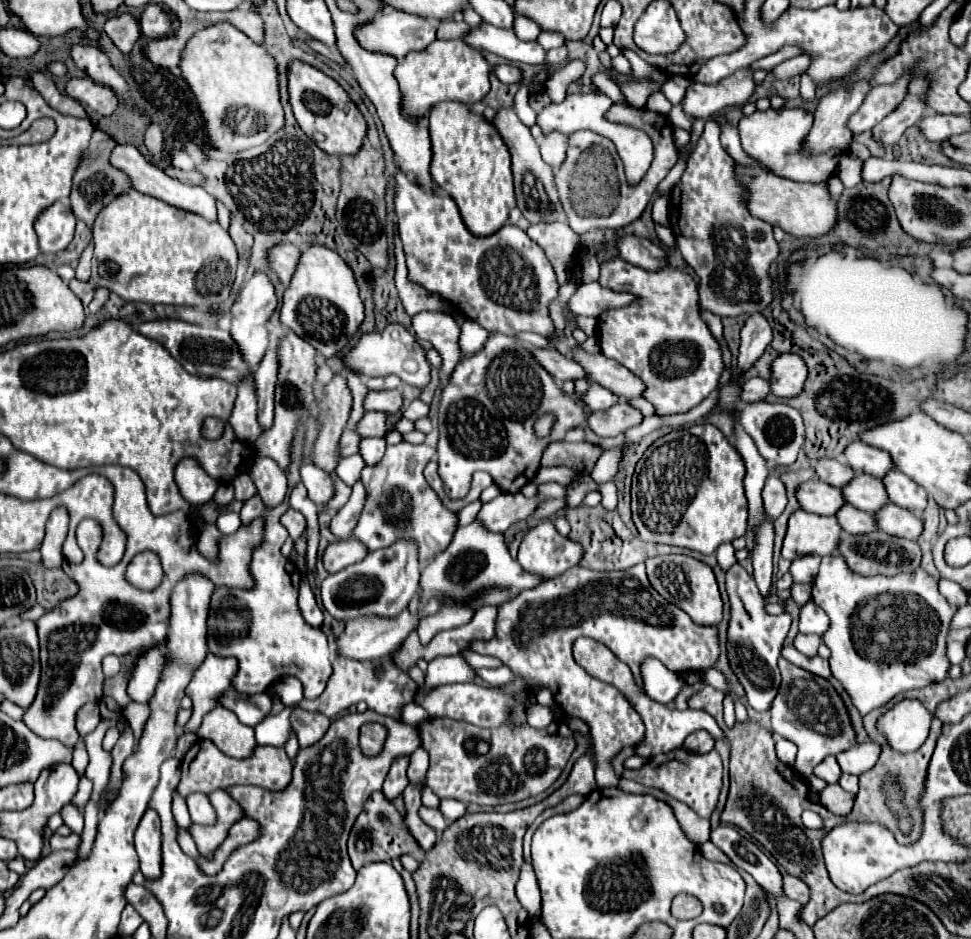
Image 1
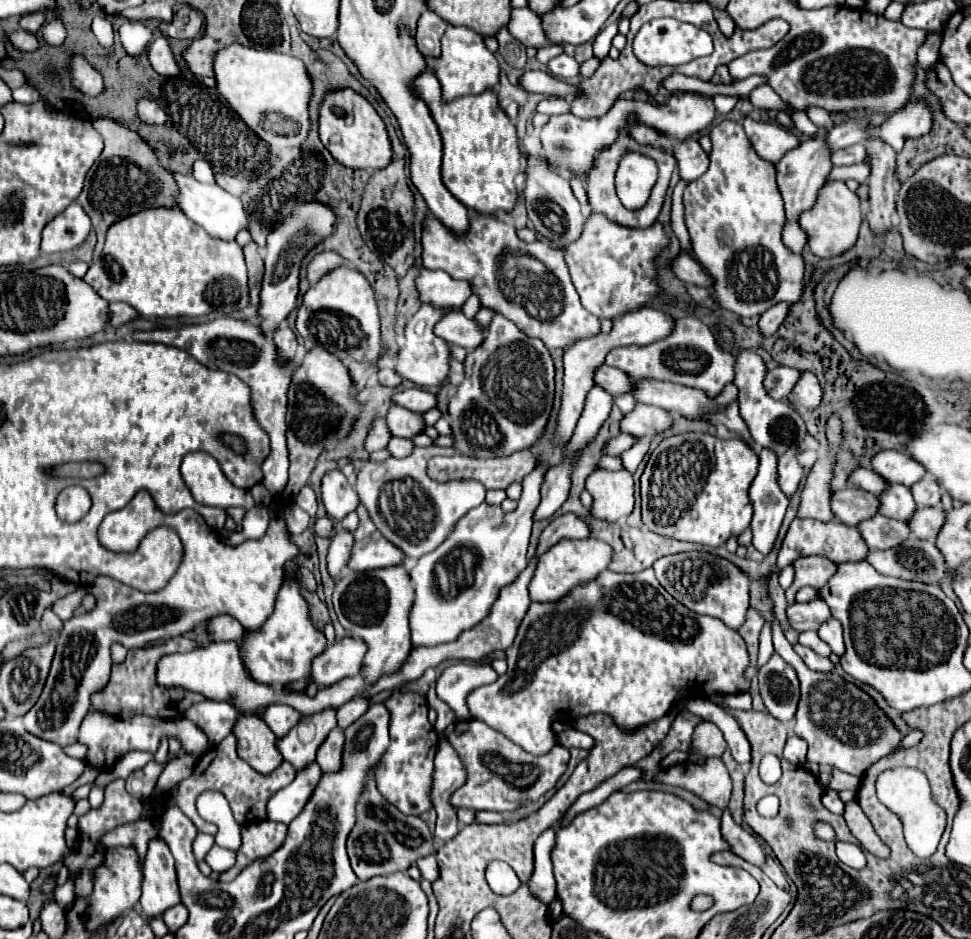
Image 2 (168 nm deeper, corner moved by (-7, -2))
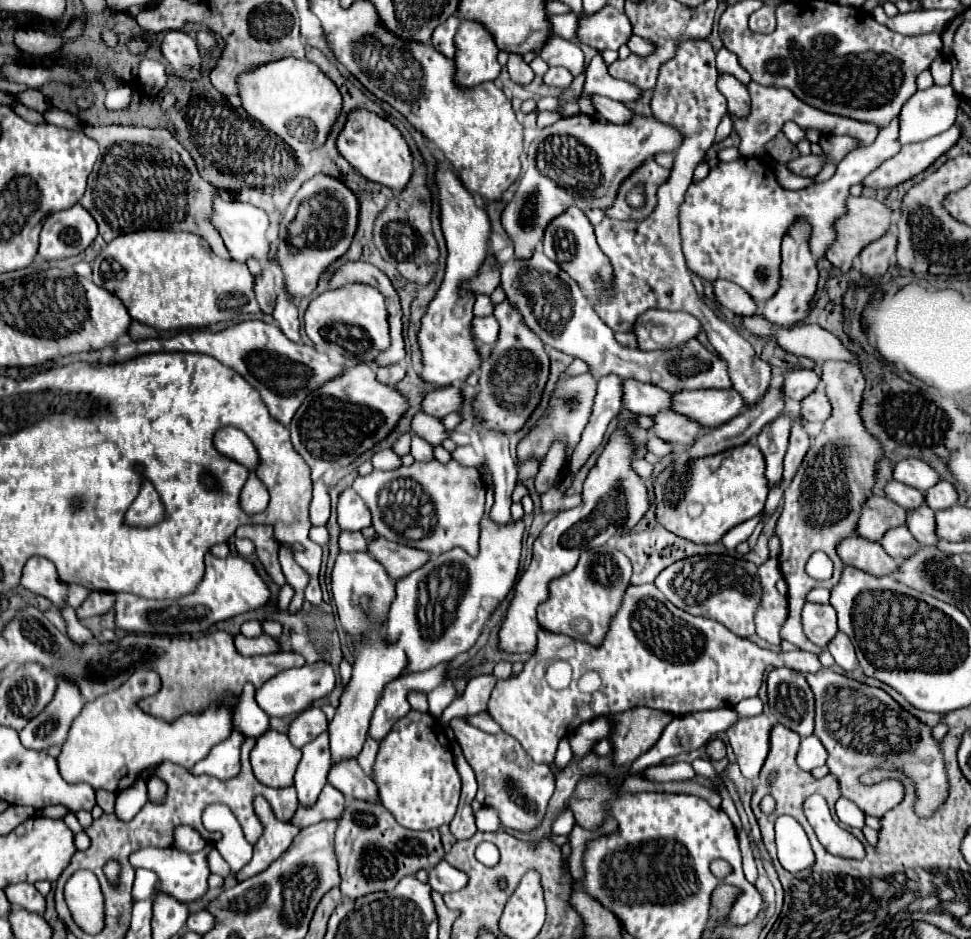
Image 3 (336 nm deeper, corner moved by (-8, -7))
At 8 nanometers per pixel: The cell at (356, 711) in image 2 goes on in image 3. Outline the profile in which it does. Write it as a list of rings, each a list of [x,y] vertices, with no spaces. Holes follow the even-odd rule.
[[[371,631],[371,635],[367,637],[367,647],[361,645],[357,649],[353,677],[351,677],[349,685],[345,687],[345,693],[341,697],[341,705],[337,707],[335,719],[329,723],[331,763],[341,763],[347,759],[355,759],[359,755],[359,751],[363,749],[365,737],[367,737],[367,729],[369,729],[369,721],[373,717],[375,703],[377,703],[383,687],[389,681],[397,679],[403,673],[405,665],[407,665],[407,657],[405,657],[405,651],[401,649],[401,645],[397,645],[397,643],[387,645],[387,639],[381,631]]]

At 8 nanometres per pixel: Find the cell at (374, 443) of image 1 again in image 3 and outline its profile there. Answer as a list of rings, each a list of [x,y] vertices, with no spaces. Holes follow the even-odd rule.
[[[417,435],[411,441],[411,455],[415,455],[415,461],[431,461],[433,457],[433,445],[429,445],[425,439],[419,439]]]

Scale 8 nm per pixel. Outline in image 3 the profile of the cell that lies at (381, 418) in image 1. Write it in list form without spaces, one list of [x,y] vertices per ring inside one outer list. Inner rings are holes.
[[[417,413],[413,417],[413,431],[423,437],[425,441],[429,441],[431,445],[441,445],[445,439],[449,439],[451,431],[445,429],[445,425],[441,423],[441,419],[435,419],[427,413]]]

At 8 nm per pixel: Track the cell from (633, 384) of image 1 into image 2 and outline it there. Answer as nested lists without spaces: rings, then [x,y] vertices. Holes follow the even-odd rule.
[[[634,380],[634,390],[630,390],[630,394],[642,404],[652,404],[668,412],[676,412],[684,418],[700,420],[700,414],[704,410],[718,410],[734,402],[738,396],[738,388],[732,382],[724,388],[720,396],[710,400],[704,396],[702,390],[694,390],[682,384],[660,380]]]

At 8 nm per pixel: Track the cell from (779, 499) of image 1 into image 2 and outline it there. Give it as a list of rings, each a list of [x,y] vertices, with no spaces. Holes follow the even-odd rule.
[[[788,450],[782,458],[778,458],[778,486],[782,492],[792,498],[802,480],[802,466],[796,460],[796,450]]]

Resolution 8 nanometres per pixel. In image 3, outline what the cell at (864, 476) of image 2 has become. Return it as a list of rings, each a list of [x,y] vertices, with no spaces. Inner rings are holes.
[[[891,481],[885,487],[885,493],[889,499],[893,499],[895,503],[899,503],[901,507],[905,507],[907,511],[915,511],[925,503],[925,495],[919,489],[913,489],[909,485],[903,485],[899,481]]]

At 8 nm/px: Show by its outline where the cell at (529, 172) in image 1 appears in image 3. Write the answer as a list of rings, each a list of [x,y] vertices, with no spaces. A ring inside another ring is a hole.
[[[569,207],[563,215],[551,221],[551,225],[545,231],[545,241],[543,241],[543,251],[549,255],[551,261],[559,263],[559,267],[571,275],[579,283],[579,289],[583,295],[589,299],[591,305],[601,303],[603,295],[613,295],[613,267],[611,261],[603,255],[603,251],[597,247],[593,225],[589,223],[587,215],[579,211],[577,207]]]

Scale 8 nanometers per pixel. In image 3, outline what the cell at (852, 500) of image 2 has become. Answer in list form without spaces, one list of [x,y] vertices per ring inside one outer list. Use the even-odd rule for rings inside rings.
[[[871,497],[863,505],[857,533],[869,541],[883,539],[891,527],[905,525],[907,511],[887,497]]]

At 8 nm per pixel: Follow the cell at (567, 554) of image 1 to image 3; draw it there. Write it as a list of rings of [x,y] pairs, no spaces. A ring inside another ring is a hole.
[[[609,545],[583,551],[577,567],[571,573],[551,581],[549,585],[551,597],[537,607],[537,621],[545,631],[563,633],[569,635],[571,639],[579,639],[575,619],[583,617],[591,623],[591,631],[581,641],[599,645],[603,643],[603,635],[607,635],[609,623],[615,617],[615,611],[619,611],[623,595],[629,585],[631,585],[631,561],[621,551]]]

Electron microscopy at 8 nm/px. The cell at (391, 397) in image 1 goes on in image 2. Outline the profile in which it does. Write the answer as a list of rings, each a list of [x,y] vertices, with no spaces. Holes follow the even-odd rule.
[[[410,388],[410,390],[400,390],[392,396],[392,402],[406,408],[406,410],[412,410],[414,414],[422,414],[426,412],[428,408],[436,406],[436,396],[422,390],[422,388]]]

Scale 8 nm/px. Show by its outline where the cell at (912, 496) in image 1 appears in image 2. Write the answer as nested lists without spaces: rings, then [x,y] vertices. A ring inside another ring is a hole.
[[[924,476],[922,480],[918,480],[914,486],[910,486],[912,494],[914,494],[914,502],[918,502],[918,506],[940,506],[940,486],[936,480],[932,480],[930,476]]]

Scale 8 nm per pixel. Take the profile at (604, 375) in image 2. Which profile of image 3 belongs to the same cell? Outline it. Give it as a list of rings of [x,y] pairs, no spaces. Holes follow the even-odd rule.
[[[635,379],[623,381],[623,405],[637,415],[653,417],[663,409],[671,409],[671,399],[671,393],[651,383],[641,383]]]

